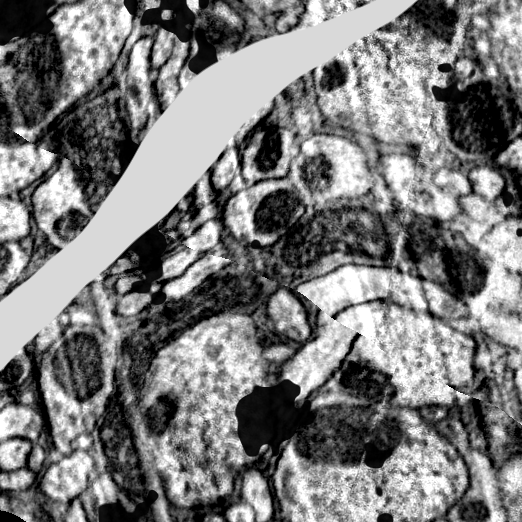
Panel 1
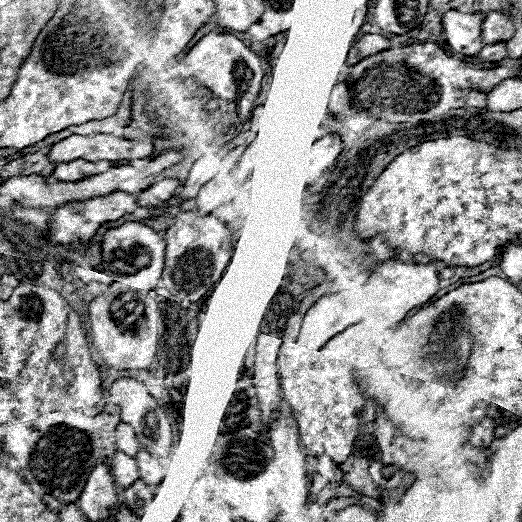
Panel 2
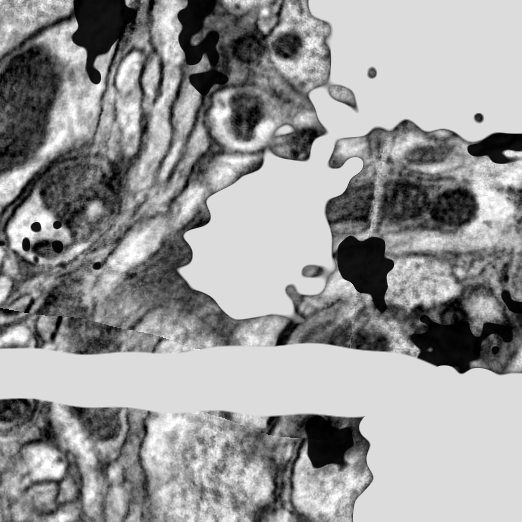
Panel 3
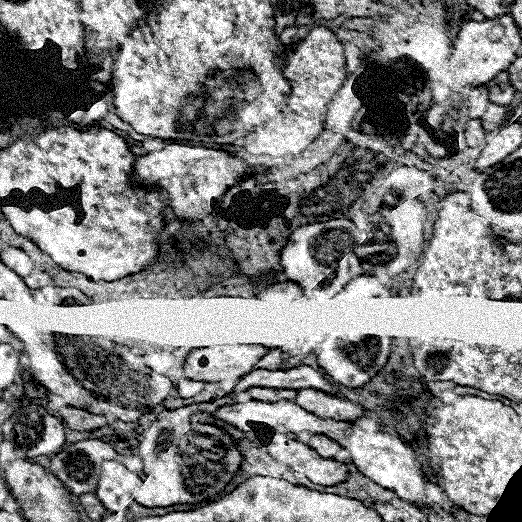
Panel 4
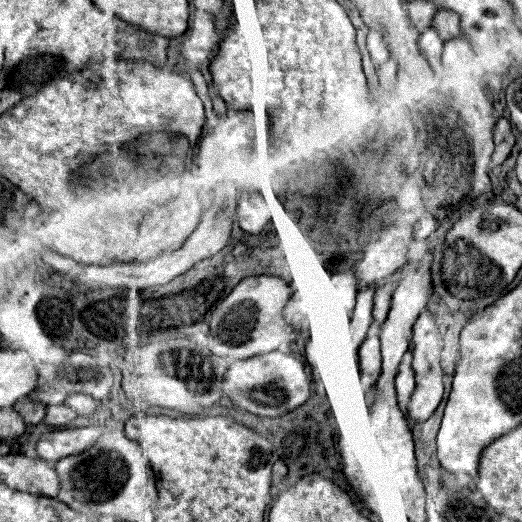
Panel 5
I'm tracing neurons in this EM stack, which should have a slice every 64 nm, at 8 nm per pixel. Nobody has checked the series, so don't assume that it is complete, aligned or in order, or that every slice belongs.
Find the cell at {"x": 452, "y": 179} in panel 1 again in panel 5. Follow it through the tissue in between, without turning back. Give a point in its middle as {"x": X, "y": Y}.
{"x": 83, "y": 405}

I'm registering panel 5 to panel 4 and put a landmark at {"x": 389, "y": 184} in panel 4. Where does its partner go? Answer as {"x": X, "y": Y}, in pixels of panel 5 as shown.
{"x": 162, "y": 349}

